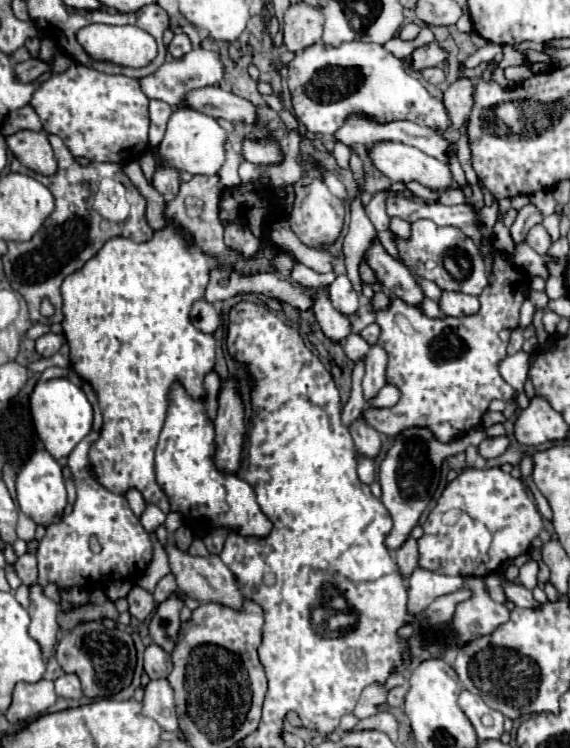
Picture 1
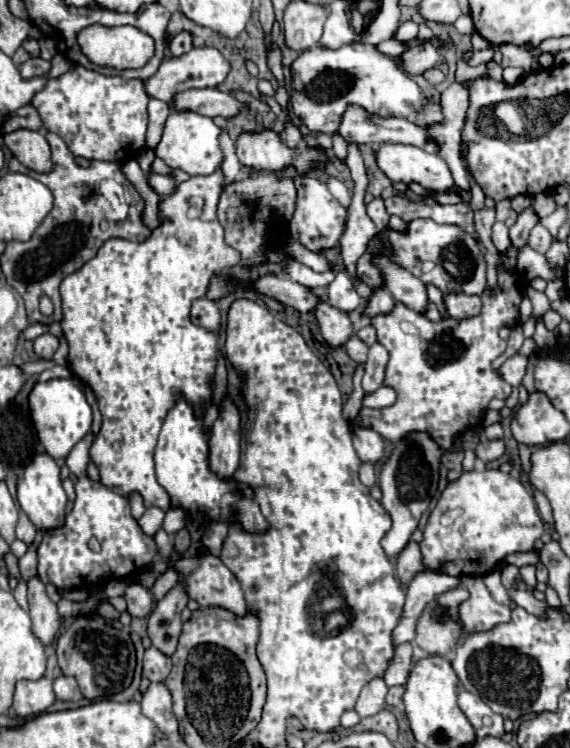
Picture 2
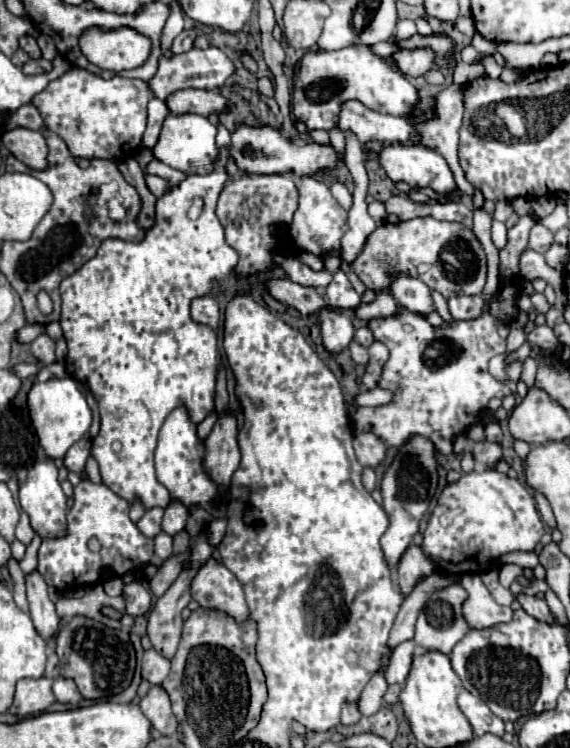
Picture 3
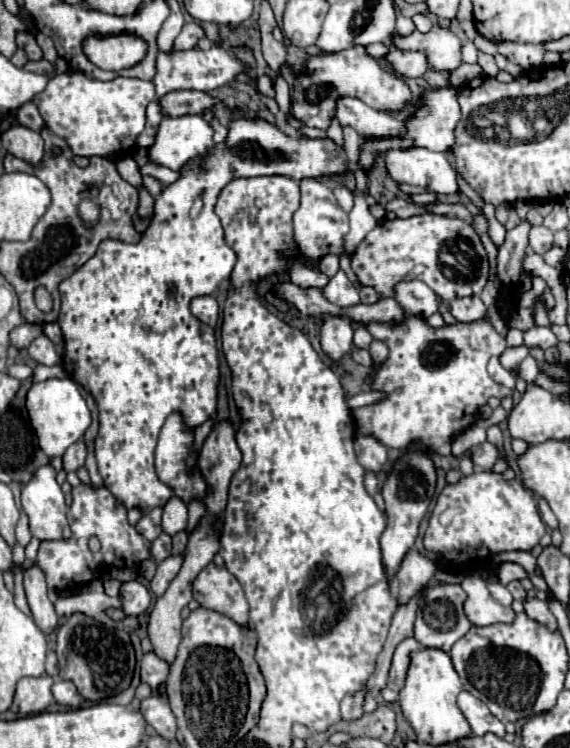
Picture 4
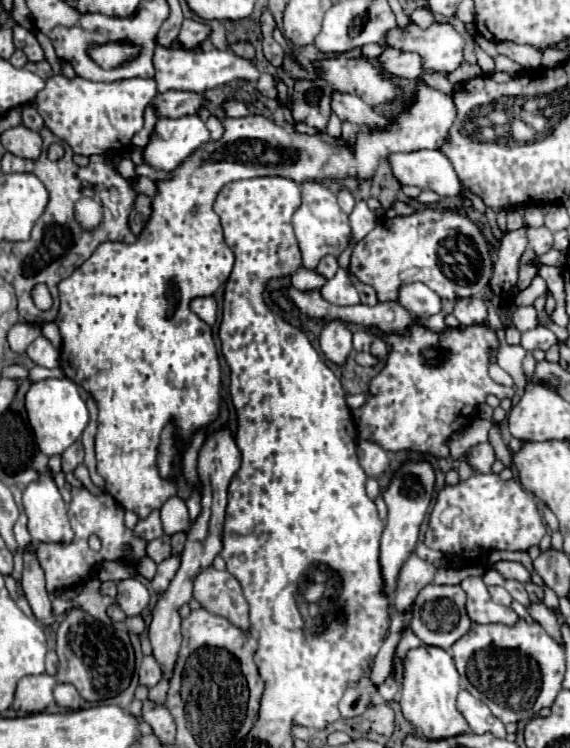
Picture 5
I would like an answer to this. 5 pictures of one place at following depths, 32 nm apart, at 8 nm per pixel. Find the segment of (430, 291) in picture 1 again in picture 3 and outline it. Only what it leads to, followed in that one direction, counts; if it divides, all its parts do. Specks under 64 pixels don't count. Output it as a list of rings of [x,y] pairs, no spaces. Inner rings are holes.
[[[432,290],[432,298],[434,298],[434,302],[436,302],[436,312],[442,316],[442,320],[444,320],[444,322],[454,322],[454,318],[452,318],[450,312],[448,312],[448,302],[446,302],[446,298],[444,298],[442,294],[434,292],[434,290]]]

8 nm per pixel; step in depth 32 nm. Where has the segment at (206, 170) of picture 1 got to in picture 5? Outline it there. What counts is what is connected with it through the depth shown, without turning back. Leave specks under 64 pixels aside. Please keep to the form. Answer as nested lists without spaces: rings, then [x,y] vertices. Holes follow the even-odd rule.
[[[182,116],[182,118],[160,118],[154,126],[154,136],[150,136],[150,144],[146,144],[142,158],[144,164],[152,166],[154,170],[174,170],[186,156],[190,156],[196,148],[210,140],[210,132],[206,124],[198,116]]]

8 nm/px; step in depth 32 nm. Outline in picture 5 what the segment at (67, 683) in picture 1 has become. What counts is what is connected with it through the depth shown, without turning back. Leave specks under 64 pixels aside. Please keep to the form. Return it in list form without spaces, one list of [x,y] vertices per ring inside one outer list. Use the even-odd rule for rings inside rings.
[[[58,684],[54,688],[54,700],[56,700],[58,706],[70,708],[70,710],[78,710],[80,702],[82,702],[78,690],[74,686],[70,686],[70,684]]]

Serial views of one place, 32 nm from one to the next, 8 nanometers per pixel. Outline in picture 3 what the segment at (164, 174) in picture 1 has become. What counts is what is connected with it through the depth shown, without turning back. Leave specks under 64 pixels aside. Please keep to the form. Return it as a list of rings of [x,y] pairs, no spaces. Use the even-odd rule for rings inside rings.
[[[146,176],[146,186],[148,186],[148,190],[150,190],[156,198],[160,198],[160,196],[170,188],[170,184],[168,184],[166,180],[158,178],[158,176]]]

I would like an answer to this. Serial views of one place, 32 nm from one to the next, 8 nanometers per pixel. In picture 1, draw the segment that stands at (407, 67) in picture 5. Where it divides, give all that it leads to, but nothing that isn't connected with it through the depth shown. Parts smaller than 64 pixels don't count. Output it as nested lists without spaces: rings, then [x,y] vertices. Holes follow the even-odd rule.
[[[430,42],[428,46],[422,46],[422,48],[416,48],[412,54],[410,54],[410,68],[414,72],[422,72],[426,68],[432,68],[432,66],[438,66],[446,60],[446,50],[438,44],[438,42]]]

